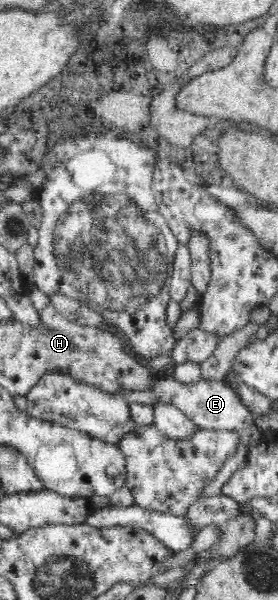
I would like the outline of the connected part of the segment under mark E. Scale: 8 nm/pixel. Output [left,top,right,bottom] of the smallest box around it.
[125,375,254,433]

